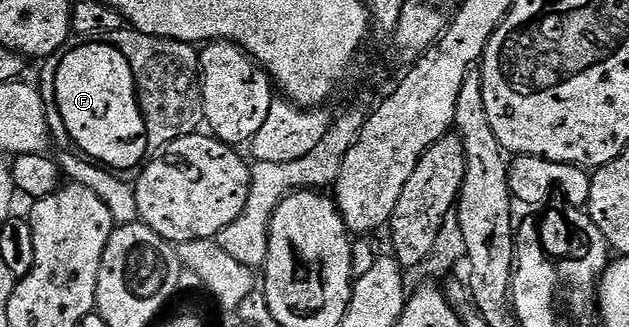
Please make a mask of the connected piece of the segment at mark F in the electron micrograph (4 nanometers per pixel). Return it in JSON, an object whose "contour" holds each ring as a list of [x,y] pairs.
{"contour":[[[87,40],[79,45],[83,46],[72,45],[58,59],[59,67],[55,70],[55,106],[59,109],[59,118],[63,121],[68,136],[75,141],[74,149],[80,155],[115,172],[134,171],[148,157],[149,147],[145,120],[139,107],[139,93],[135,91],[133,68],[129,68],[129,60],[121,56],[116,46],[109,46],[106,41]]]}

